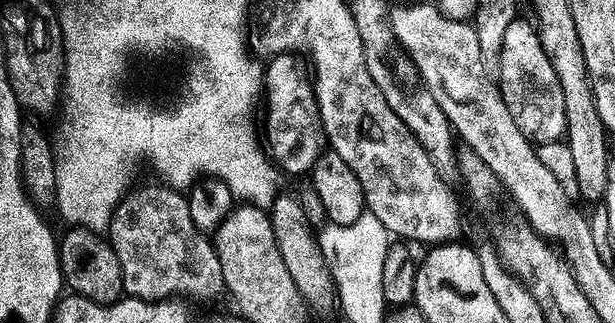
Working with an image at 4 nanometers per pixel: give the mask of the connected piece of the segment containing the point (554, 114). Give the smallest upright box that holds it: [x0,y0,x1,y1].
[497,16,565,142]

